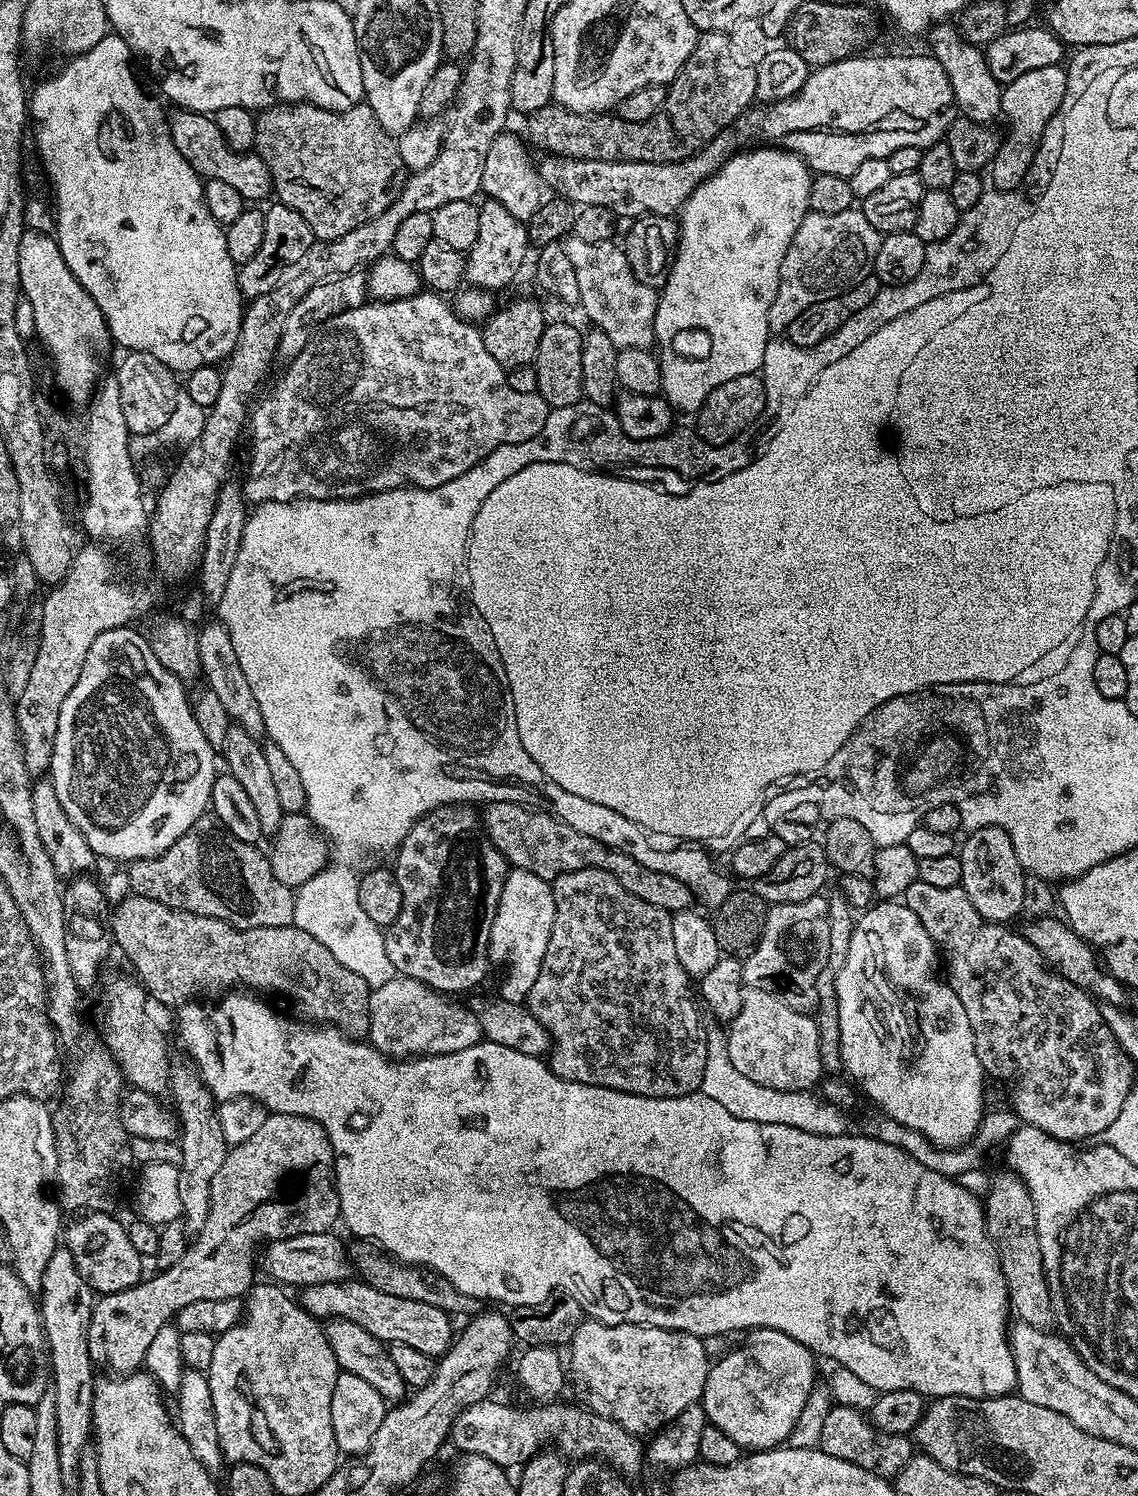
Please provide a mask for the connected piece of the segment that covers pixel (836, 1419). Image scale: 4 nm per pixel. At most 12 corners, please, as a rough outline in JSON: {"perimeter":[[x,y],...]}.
{"perimeter":[[863,1411],[826,1414],[818,1446],[870,1474],[896,1477],[908,1436],[878,1430]]}

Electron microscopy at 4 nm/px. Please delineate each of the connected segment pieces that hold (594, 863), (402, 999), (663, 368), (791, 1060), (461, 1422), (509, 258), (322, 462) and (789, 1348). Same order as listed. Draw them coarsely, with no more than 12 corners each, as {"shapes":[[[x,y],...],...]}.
{"shapes":[[[483,805],[488,840],[512,868],[549,882],[614,874],[671,913],[693,907],[678,878],[578,834],[549,812]],[[395,975],[369,993],[368,1042],[389,1059],[456,1053],[475,1011]],[[775,146],[729,155],[678,213],[656,340],[700,411],[761,371],[782,258],[813,173]],[[745,987],[727,1025],[750,1082],[806,1092],[825,1075],[807,1012]],[[495,1398],[456,1415],[450,1444],[505,1470],[551,1445],[625,1478],[641,1437],[583,1407],[519,1412]],[[502,202],[479,205],[466,253],[473,287],[497,290],[528,256],[527,227]],[[421,290],[251,405],[245,501],[437,488],[548,403]],[[754,1328],[709,1367],[707,1423],[778,1448],[817,1387],[811,1348]]]}

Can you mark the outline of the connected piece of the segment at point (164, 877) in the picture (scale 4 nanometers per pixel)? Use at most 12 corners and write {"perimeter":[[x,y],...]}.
{"perimeter":[[215,814],[129,889],[233,928],[287,928],[293,889]]}

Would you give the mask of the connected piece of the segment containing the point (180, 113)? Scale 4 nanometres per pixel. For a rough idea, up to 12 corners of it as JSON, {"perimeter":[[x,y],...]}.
{"perimeter":[[168,116],[178,154],[205,181],[227,182],[246,202],[273,195],[255,151],[235,152],[215,119]]}

